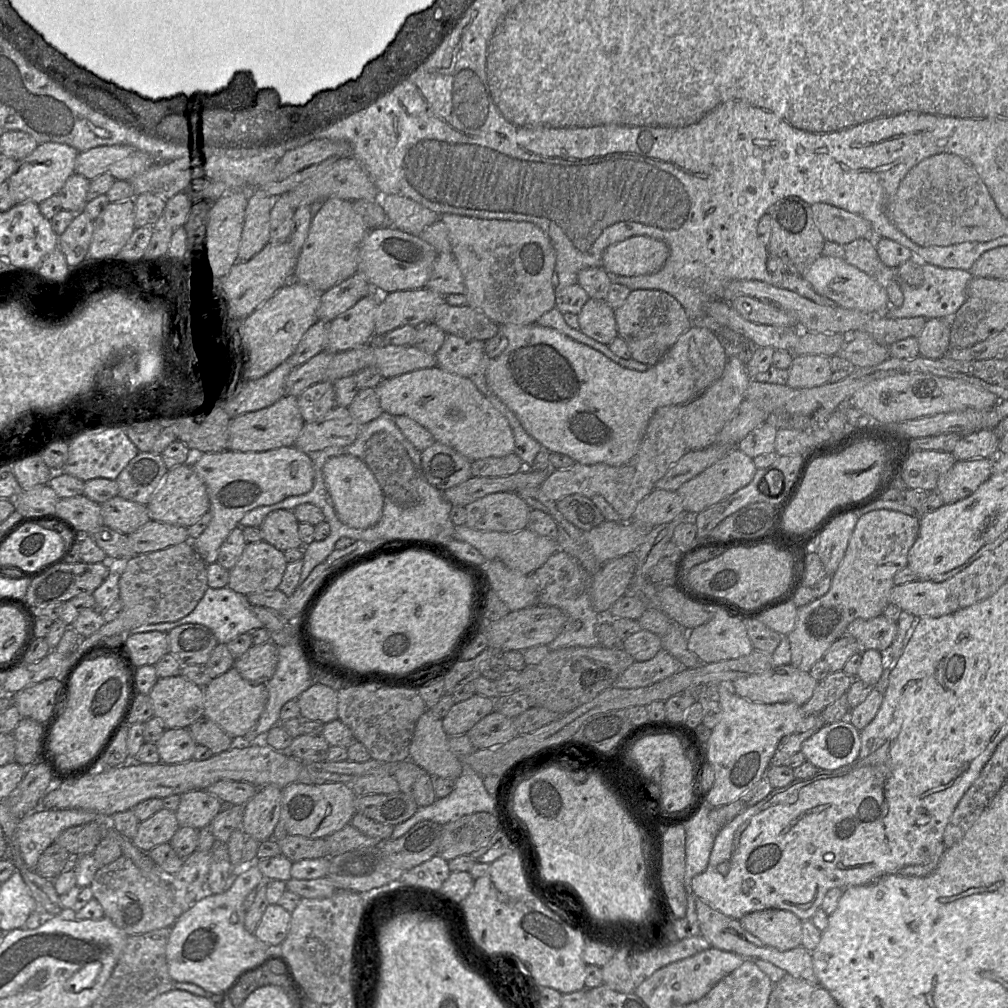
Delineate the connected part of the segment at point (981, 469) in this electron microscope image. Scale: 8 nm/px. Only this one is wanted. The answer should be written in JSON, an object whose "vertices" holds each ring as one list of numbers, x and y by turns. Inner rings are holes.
{"vertices":[[974,458,956,461,943,474,936,486,944,504,955,503,974,493,992,474,994,458]]}

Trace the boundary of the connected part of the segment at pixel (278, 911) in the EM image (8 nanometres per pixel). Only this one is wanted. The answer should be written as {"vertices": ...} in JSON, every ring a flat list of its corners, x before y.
{"vertices":[[269,904,254,935,271,946,280,946,286,939,291,921,291,913,278,904]]}

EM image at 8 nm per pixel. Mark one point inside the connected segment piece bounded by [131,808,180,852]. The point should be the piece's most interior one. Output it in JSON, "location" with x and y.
{"location":[160,828]}

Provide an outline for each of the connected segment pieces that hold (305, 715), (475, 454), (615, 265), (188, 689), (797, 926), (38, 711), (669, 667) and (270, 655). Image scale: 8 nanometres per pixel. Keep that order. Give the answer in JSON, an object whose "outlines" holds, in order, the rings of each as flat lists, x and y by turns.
{"outlines":[[[313,684,297,697,302,720,328,723,338,719,337,691,323,684]],[[435,366,383,378,375,389,384,413,391,416,408,416,430,431,436,441,451,447,470,461,503,457,515,451,515,438,507,418,466,377,449,373]],[[634,236,610,245,602,255,601,267,611,276,641,276,657,272,669,256,669,247,661,240]],[[182,675,159,678,149,697,152,700,154,716,162,721,166,729,189,728,204,716,204,688]],[[754,911,741,917,739,922,766,945,780,950,790,950,801,945,802,921,790,911]],[[50,678,9,696,12,696,12,704,17,707,22,718,41,723,49,716,58,690,58,678]],[[664,648,650,660,635,661,613,683,611,687,639,688,661,681,682,668,674,656]],[[271,641,253,645,240,658,234,668,251,684,267,684,273,677,278,663,278,647]]]}

